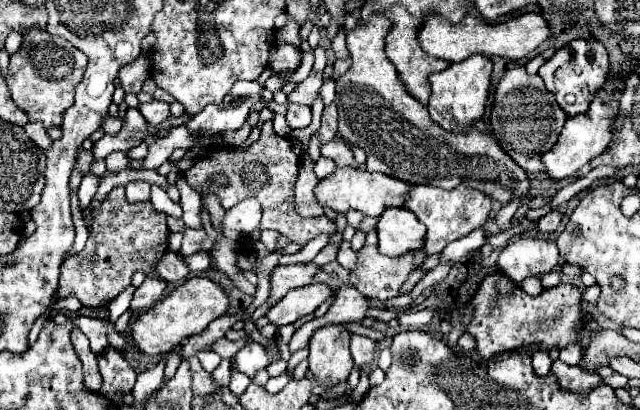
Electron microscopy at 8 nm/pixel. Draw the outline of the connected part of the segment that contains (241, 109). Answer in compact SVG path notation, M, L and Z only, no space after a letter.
M236 82L222 106L208 104L202 112L190 116L184 126L192 136L200 138L200 142L222 130L238 130L248 116L248 110L260 102L260 92L262 86L258 82Z

